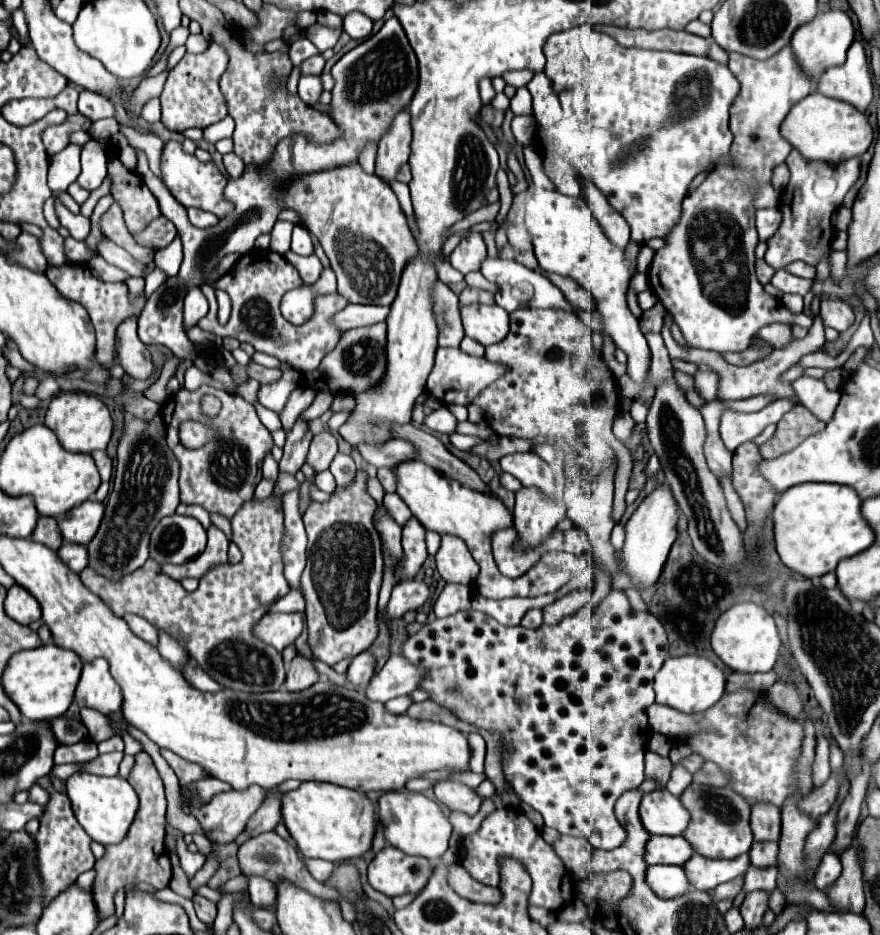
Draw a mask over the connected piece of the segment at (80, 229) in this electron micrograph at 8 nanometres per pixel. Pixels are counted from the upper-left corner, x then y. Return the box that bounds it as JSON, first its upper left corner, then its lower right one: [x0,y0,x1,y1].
[55,197,91,241]

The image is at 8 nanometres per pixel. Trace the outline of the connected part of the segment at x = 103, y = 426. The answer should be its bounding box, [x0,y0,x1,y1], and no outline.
[45,393,113,453]

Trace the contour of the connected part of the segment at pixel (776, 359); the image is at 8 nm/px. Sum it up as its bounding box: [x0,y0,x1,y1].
[663,317,825,401]

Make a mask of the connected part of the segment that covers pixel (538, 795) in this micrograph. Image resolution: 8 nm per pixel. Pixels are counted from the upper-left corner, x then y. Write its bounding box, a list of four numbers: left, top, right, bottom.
[401,589,667,850]

